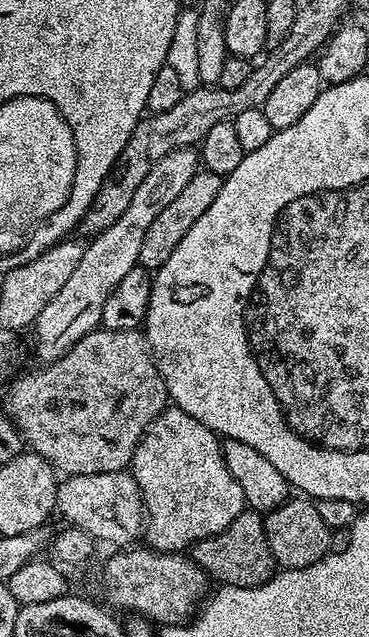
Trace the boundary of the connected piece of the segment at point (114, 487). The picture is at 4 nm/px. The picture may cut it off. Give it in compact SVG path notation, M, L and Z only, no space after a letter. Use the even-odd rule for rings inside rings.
M116 470L112 474L73 474L65 477L56 487L56 510L65 519L65 523L90 532L97 543L113 542L116 548L128 548L133 545L135 538L141 537L146 521L144 501L140 498L140 489L131 473Z

